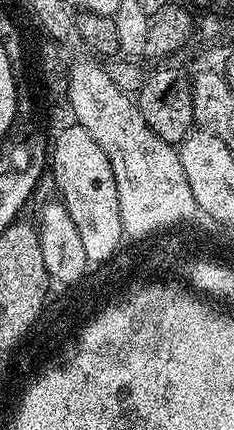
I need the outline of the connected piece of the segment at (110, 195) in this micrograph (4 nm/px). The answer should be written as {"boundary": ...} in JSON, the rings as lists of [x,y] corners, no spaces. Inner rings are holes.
{"boundary":[[[70,123],[57,133],[51,141],[51,170],[58,184],[59,200],[75,223],[83,248],[90,263],[108,261],[122,248],[123,219],[119,211],[119,187],[115,187],[115,171],[111,171],[111,159],[103,155],[103,147],[87,135],[79,124]]]}

